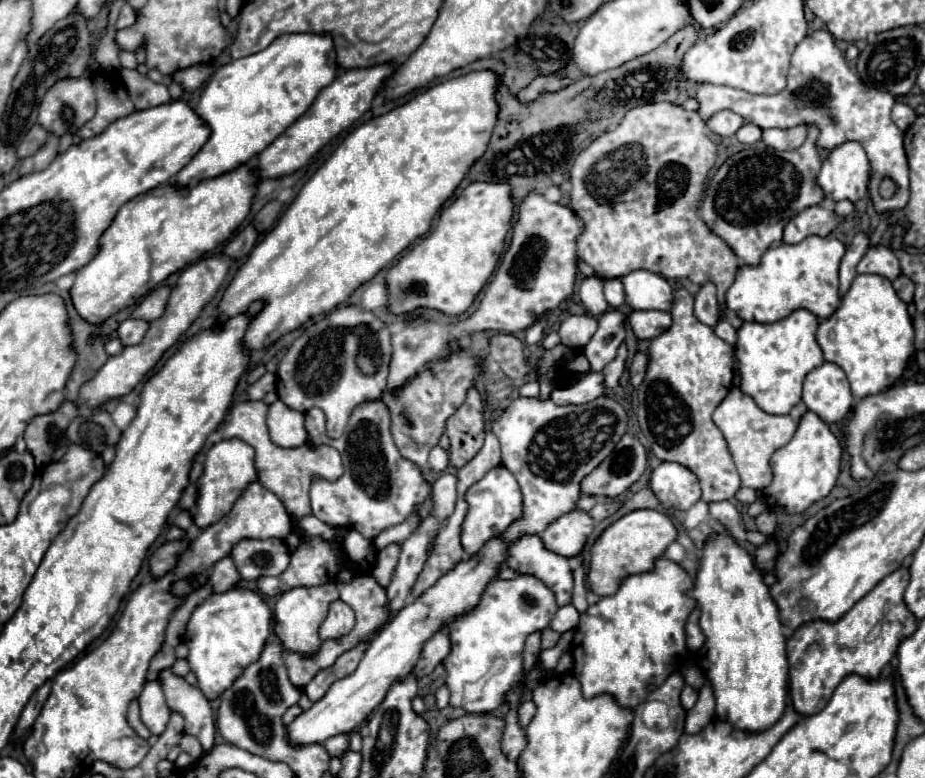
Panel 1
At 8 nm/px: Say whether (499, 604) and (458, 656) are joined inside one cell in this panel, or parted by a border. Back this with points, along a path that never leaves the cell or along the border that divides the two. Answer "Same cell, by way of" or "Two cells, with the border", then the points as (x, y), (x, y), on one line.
Same cell, by way of (466, 641)

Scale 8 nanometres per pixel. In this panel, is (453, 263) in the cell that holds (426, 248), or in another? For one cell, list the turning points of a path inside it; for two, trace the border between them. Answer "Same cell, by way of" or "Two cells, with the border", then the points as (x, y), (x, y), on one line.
Same cell, by way of (434, 261)

